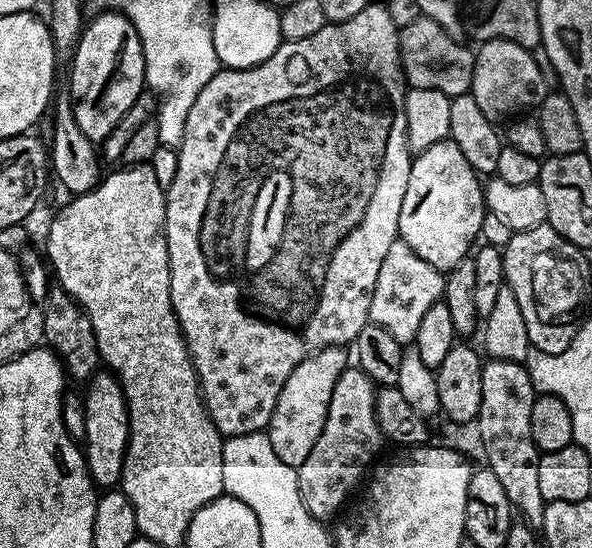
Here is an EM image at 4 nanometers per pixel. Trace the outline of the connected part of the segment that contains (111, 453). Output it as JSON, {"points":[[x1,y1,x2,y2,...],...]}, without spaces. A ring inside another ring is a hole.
{"points":[[100,370,86,381,87,392,82,393,83,409,85,410,85,440,81,447,83,457,87,459,87,472,91,475,92,484,103,490,111,490,120,483,123,474,123,463,127,457,127,439,131,427,127,421,127,399,123,396,123,387,119,384,118,376,107,370]]}

